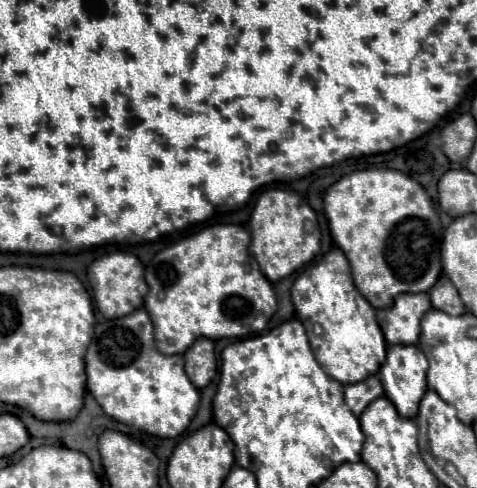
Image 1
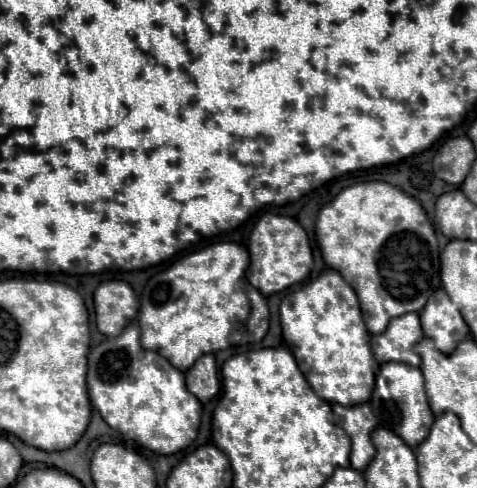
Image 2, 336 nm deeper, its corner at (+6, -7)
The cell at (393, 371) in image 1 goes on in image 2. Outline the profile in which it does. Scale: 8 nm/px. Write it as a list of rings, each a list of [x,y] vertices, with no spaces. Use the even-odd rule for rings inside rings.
[[[402,362],[382,364],[380,374],[376,378],[376,388],[370,398],[370,406],[374,408],[378,424],[386,430],[392,430],[410,448],[416,448],[418,444],[422,444],[422,440],[426,440],[434,424],[434,414],[430,410],[426,390],[424,390],[424,376],[420,368],[414,368],[410,364],[402,364]]]

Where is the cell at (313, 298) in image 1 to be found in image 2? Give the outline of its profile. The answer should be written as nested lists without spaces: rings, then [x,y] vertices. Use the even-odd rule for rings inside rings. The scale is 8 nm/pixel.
[[[324,270],[314,282],[306,282],[284,296],[280,324],[286,348],[294,354],[318,398],[334,404],[362,404],[374,390],[376,360],[370,350],[370,332],[364,326],[356,292],[334,270]]]

